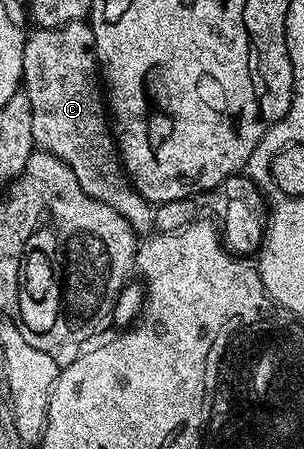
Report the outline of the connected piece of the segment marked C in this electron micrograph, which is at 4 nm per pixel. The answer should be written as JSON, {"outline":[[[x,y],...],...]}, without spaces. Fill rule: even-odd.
{"outline":[[[89,21],[69,22],[60,28],[35,29],[24,44],[22,86],[32,104],[32,136],[39,151],[59,158],[72,168],[80,188],[96,200],[116,208],[120,216],[128,220],[134,233],[146,236],[154,230],[155,207],[134,189],[116,149],[116,139],[108,121],[108,106],[104,101],[104,90],[100,85],[98,59],[94,57],[94,37]]]}

